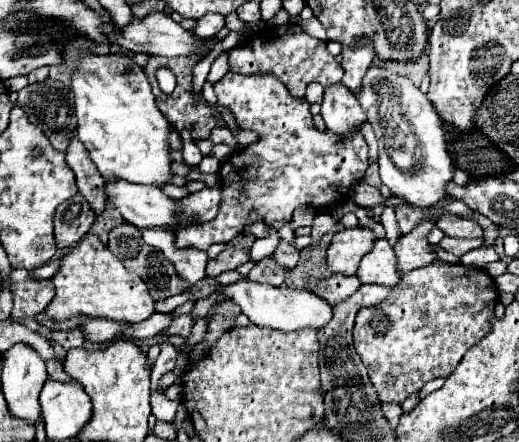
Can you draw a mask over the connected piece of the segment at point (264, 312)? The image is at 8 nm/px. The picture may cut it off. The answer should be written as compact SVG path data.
M246 279L228 285L222 289L226 297L234 299L236 305L240 305L242 313L248 315L248 319L258 325L258 327L270 327L278 329L282 333L292 333L300 331L306 327L320 329L332 319L332 307L328 301L316 297L314 293L306 289L288 289L288 287L272 287L272 285L262 285L262 283L250 283Z

